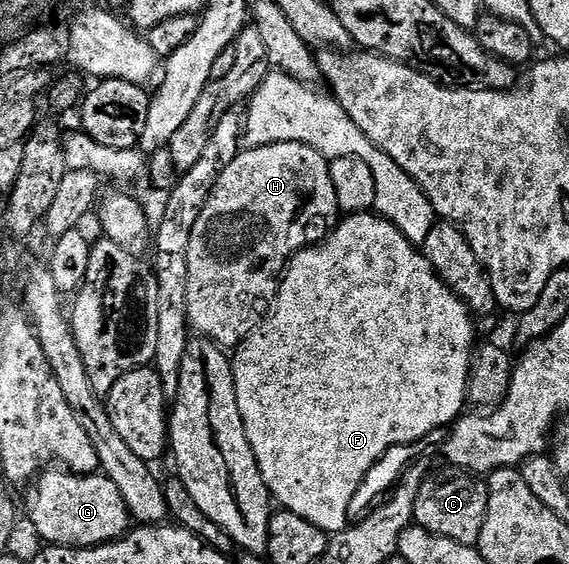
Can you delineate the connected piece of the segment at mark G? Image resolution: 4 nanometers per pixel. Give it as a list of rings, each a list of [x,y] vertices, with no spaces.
[[[49,468],[32,483],[31,489],[33,491],[29,494],[29,522],[37,529],[42,543],[74,548],[102,546],[124,538],[131,529],[131,515],[123,496],[119,496],[119,488],[115,488],[113,481],[100,472],[80,475],[72,474],[64,468]]]

